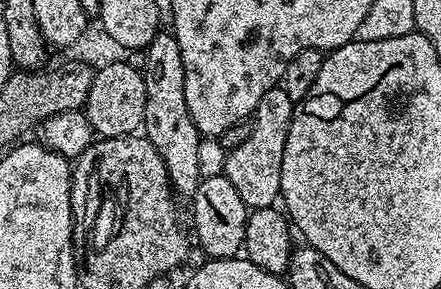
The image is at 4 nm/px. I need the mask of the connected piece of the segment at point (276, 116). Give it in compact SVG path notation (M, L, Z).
M277 85L270 89L266 97L262 97L255 115L250 120L250 137L246 137L246 141L242 141L238 149L227 152L223 175L230 181L230 185L234 185L238 197L242 197L249 209L270 207L280 199L282 152L286 149L286 133L290 133L293 106L283 87Z

